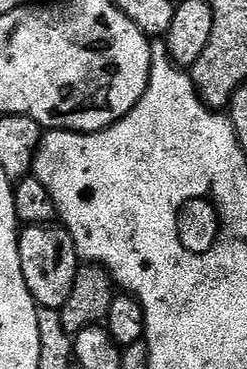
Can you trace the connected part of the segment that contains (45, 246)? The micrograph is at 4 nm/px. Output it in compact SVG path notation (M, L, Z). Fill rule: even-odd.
M61 225L25 227L17 236L17 248L23 281L34 303L41 309L60 309L71 293L79 266L79 256L68 231Z

